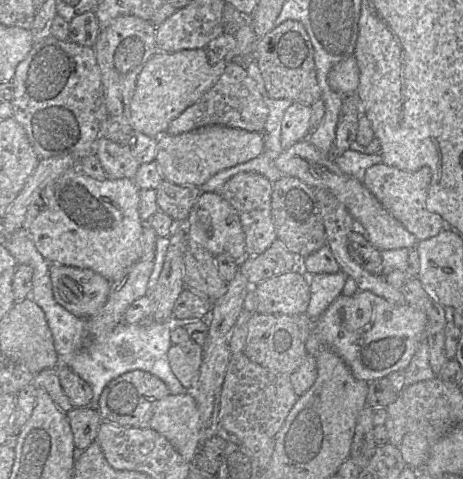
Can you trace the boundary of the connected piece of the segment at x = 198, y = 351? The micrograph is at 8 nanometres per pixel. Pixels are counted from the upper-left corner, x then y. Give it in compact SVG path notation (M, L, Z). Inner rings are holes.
M192 339L172 345L168 350L171 369L186 389L192 388L199 380L203 353L203 345Z

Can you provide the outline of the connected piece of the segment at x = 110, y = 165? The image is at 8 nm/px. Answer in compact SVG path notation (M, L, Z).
M104 137L96 141L96 154L93 155L97 156L110 179L134 179L141 165L129 145L120 145Z

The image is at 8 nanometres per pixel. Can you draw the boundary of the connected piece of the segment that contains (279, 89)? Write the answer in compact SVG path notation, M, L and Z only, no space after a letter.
M286 20L258 40L251 57L256 57L268 95L274 99L288 99L306 106L321 99L314 61L314 48L304 26Z

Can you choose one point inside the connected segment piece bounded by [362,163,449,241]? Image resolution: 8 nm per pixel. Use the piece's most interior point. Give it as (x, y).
(403, 194)

